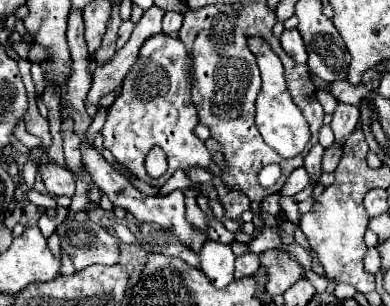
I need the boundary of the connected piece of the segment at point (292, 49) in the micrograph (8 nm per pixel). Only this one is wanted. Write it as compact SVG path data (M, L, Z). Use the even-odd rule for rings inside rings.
M286 29L280 37L280 43L282 43L282 49L296 61L296 63L306 63L308 59L308 53L304 49L304 41L298 33L298 29Z

